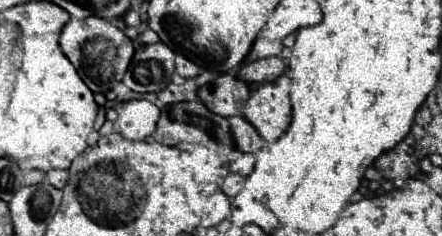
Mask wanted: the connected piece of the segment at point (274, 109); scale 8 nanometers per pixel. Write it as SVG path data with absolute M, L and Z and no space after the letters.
M286 75L272 83L262 83L244 105L244 117L266 141L276 141L290 125L288 87L290 77Z

